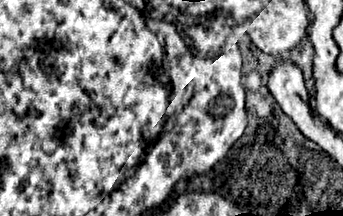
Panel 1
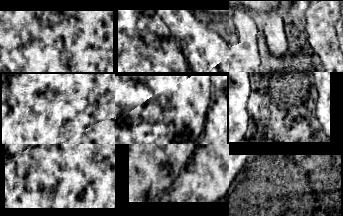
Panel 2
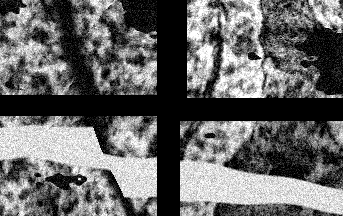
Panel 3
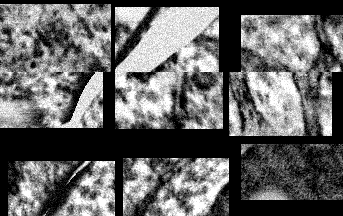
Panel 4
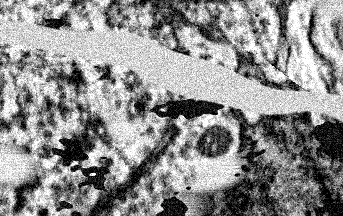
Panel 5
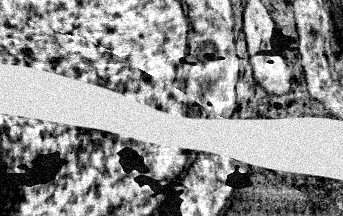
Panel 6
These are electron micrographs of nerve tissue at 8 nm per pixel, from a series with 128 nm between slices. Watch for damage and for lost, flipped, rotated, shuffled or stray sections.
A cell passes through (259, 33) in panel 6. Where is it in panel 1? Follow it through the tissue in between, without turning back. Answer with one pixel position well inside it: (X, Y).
(286, 84)

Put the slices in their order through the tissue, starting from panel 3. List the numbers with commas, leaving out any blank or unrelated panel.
3, 2, 6, 4, 1, 5

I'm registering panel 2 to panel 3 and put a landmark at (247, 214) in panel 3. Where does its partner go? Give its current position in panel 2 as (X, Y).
(255, 201)

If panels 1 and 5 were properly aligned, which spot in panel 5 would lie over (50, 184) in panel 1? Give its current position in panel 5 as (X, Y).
(69, 190)

